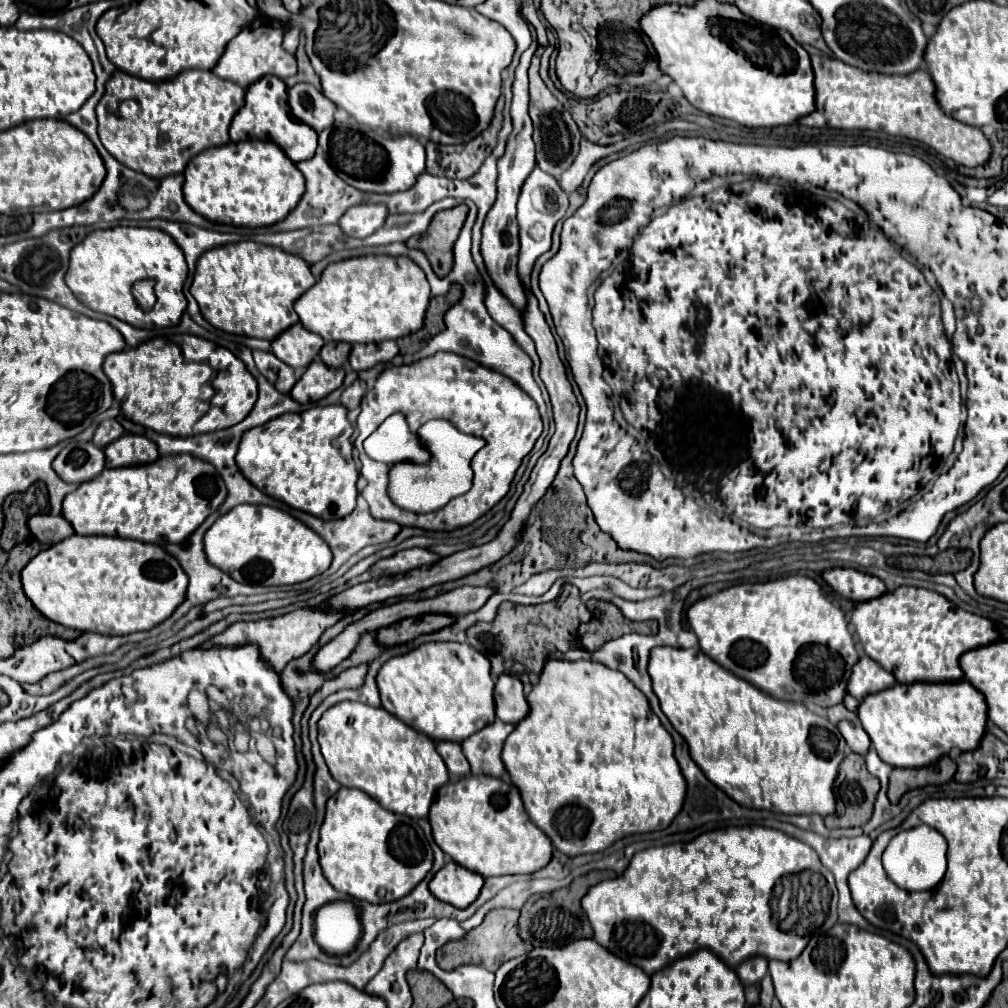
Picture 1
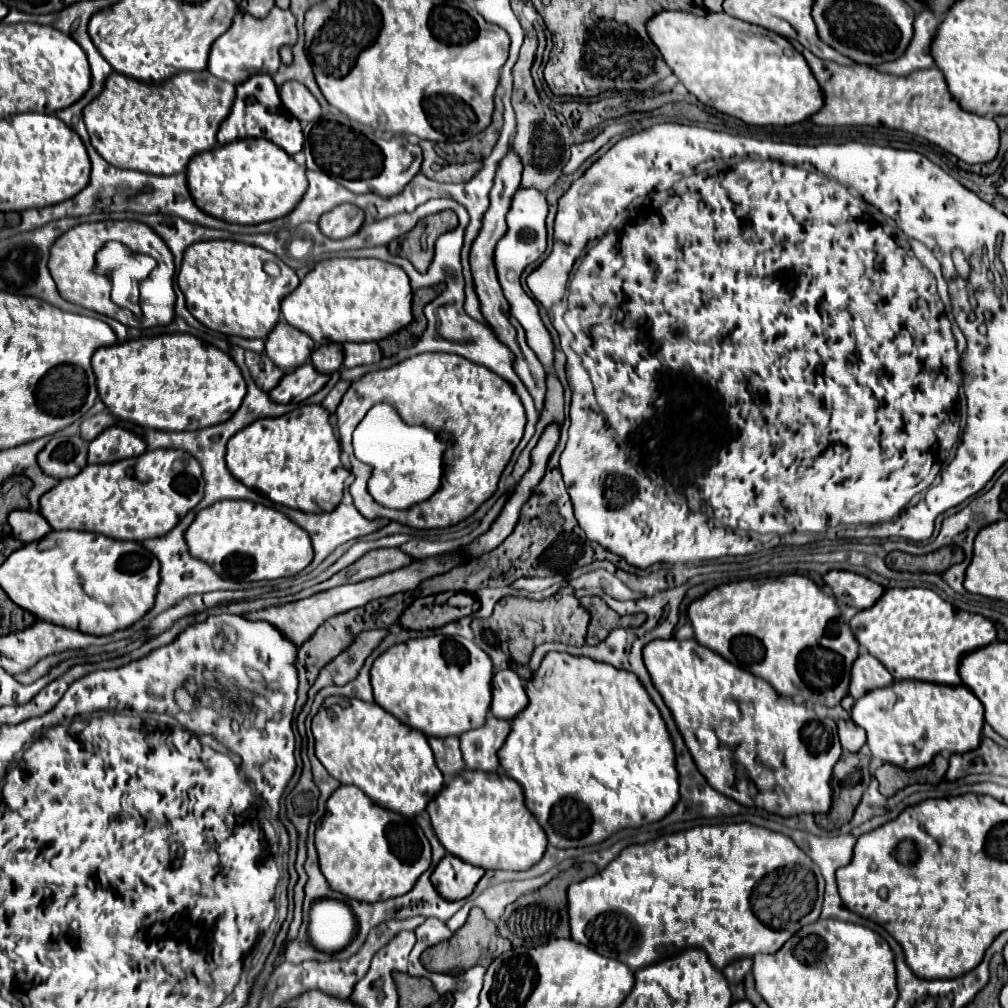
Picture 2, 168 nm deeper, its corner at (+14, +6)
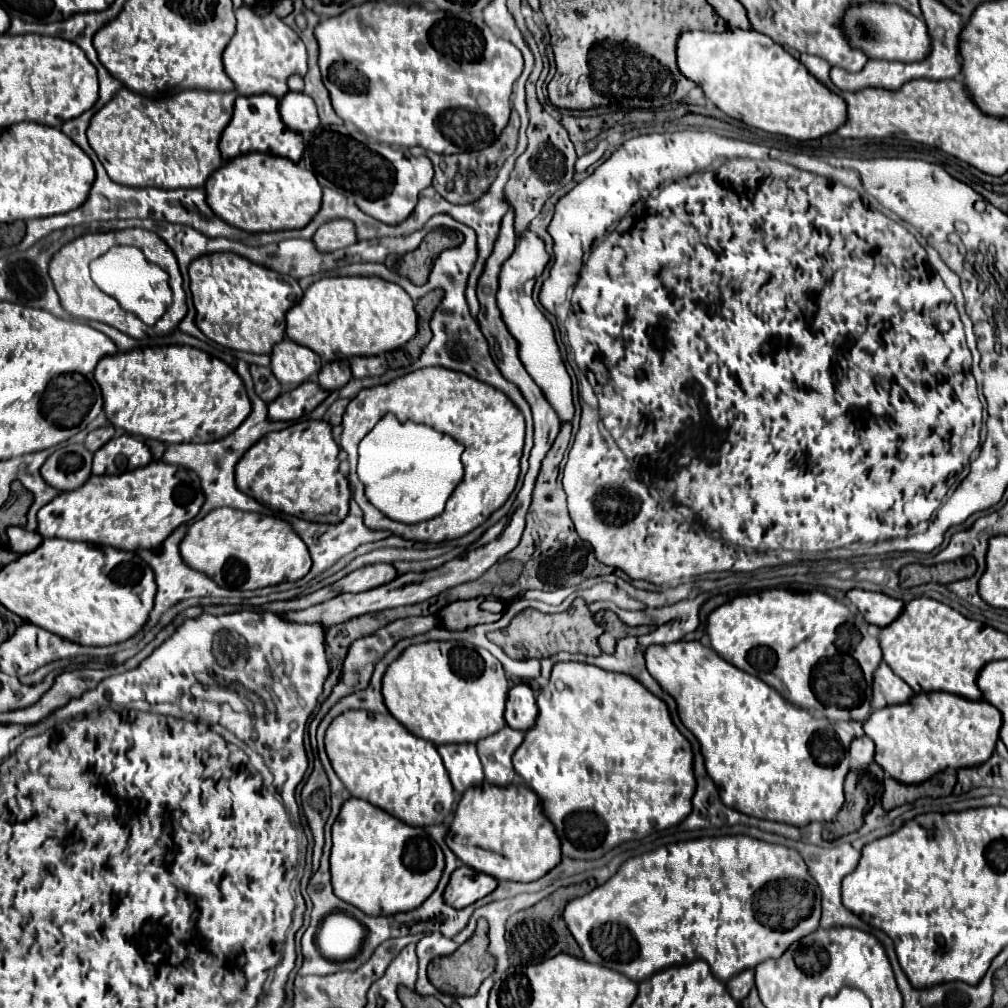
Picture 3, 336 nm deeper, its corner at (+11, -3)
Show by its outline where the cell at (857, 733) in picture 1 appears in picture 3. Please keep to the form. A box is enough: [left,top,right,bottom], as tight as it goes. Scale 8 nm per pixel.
[849,735,875,767]

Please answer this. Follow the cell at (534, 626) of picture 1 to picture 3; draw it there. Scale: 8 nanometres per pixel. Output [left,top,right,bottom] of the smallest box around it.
[489,599,603,659]

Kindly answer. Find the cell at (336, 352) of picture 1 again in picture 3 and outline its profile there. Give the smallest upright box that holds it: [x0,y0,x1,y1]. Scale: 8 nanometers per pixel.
[319,361,351,391]

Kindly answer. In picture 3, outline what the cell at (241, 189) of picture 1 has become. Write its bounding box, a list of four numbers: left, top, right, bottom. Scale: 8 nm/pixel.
[205,153,321,233]

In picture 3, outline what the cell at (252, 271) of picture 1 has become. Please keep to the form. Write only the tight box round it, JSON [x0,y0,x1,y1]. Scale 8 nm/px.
[189,253,303,353]

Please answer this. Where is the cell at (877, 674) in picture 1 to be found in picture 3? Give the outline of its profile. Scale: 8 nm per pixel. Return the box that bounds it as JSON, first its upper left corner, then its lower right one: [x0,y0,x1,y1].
[873,661,915,709]

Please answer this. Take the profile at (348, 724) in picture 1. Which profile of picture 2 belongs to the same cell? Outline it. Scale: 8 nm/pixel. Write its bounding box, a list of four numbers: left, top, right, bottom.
[312,696,444,818]

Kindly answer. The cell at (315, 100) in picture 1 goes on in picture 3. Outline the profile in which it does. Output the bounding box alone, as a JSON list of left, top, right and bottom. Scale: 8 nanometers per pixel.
[279,91,319,133]

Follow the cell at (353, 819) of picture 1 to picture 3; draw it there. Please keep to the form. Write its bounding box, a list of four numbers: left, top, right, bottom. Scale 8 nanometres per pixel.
[331,797,445,915]

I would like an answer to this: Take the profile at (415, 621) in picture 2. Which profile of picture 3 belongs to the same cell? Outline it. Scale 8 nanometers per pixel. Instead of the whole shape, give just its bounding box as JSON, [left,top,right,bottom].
[437,597,503,631]

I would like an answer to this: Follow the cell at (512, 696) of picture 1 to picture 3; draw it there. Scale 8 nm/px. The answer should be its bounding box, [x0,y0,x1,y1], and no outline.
[505,683,539,731]

